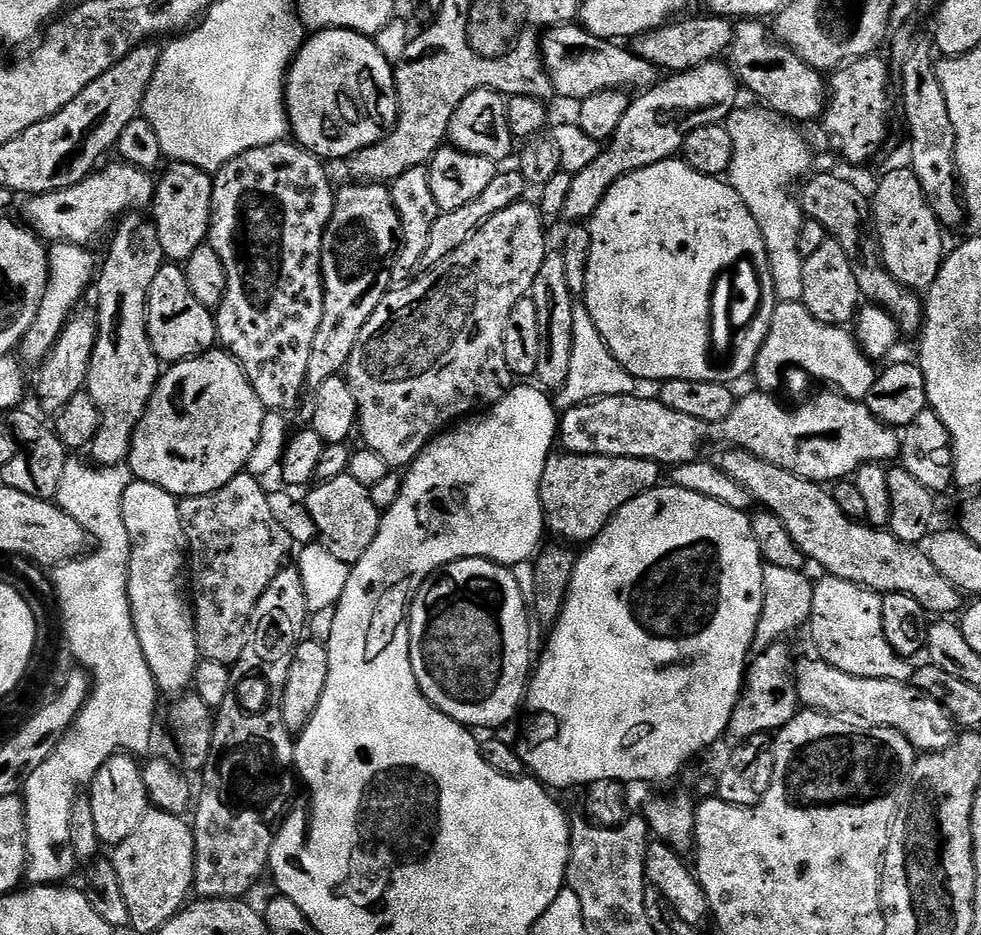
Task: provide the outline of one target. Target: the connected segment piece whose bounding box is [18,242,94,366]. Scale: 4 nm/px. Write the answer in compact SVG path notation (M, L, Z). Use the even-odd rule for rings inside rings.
M56 242L51 245L48 253L50 279L44 291L44 300L40 303L40 313L37 314L36 321L26 330L24 339L18 345L19 355L25 365L36 366L47 358L48 351L54 346L54 342L60 336L65 324L77 311L76 303L83 298L87 288L89 291L94 280L94 264L92 268L92 256L88 252L91 251L79 244Z

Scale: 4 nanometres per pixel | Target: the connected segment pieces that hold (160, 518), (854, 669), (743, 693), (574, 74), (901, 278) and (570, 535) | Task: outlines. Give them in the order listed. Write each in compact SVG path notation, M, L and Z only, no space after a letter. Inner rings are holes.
M133 479L132 484L126 486L126 494L122 494L122 518L126 524L126 534L130 536L128 601L138 642L146 658L146 666L150 666L150 674L154 674L156 687L161 693L183 693L195 681L196 665L202 657L196 645L196 621L192 614L192 605L186 599L185 585L183 588L176 581L180 571L185 571L186 568L186 545L180 521L180 505L177 497L170 495L166 490Z
M827 574L821 575L821 580L815 581L815 588L813 590L813 610L810 619L810 627L812 626L812 640L816 643L819 659L825 660L830 666L838 666L838 670L846 670L846 674L857 676L858 678L890 678L891 680L902 680L905 682L911 681L912 673L914 671L913 665L905 657L900 656L890 646L890 642L886 642L886 634L882 630L882 596L879 592L871 592L868 588L858 586L854 582L846 582L837 576L829 576Z
M779 642L751 657L748 670L744 674L744 688L740 691L734 714L728 723L726 736L732 742L775 734L796 716L801 703L796 693L794 659L792 660L792 652L786 645L787 643Z
M575 23L561 24L555 28L549 28L543 33L540 42L540 55L544 57L544 69L548 71L548 77L552 83L552 91L557 97L565 96L568 100L579 102L590 98L599 92L605 92L611 88L617 90L647 90L658 83L658 69L650 62L638 58L627 47L611 40L603 40Z
M911 167L896 168L880 180L876 197L870 200L870 216L874 221L874 236L877 236L880 257L893 278L905 288L926 290L938 278L938 270L944 262L946 247L940 220L930 210L918 178Z
M573 452L549 456L540 483L540 501L547 531L557 532L561 536L557 537L564 542L595 540L619 508L661 483L660 472L661 465L646 458L579 456Z

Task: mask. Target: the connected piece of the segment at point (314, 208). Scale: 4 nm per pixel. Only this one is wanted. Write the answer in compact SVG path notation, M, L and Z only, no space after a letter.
M281 142L279 144L271 144L270 146L262 146L261 148L255 148L254 150L248 150L246 154L238 154L238 158L234 158L230 162L226 162L226 166L222 166L219 172L215 173L212 181L212 220L208 224L208 239L206 243L212 247L214 254L218 254L218 258L222 260L222 266L226 272L226 292L220 303L220 307L215 309L214 315L216 317L216 338L222 345L223 351L231 354L235 360L239 362L244 371L244 376L250 382L250 386L254 390L254 394L258 396L260 402L265 410L271 410L273 412L287 413L288 408L292 408L300 400L300 395L306 392L306 385L308 379L306 378L306 366L310 364L310 349L314 347L314 334L318 334L318 326L322 326L322 314L324 313L324 279L320 273L320 259L322 258L322 238L324 232L328 229L328 223L330 222L330 214L334 210L336 205L336 197L334 195L334 185L328 178L327 167L322 163L321 157L312 155L307 148L300 147L295 142Z

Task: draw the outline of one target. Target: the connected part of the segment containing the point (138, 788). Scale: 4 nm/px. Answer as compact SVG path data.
M117 754L110 757L92 779L90 799L94 810L94 827L98 830L101 845L115 846L126 842L126 838L130 838L130 834L138 830L138 822L142 822L142 818L150 810L146 782L142 782L144 768L140 763L131 754Z

